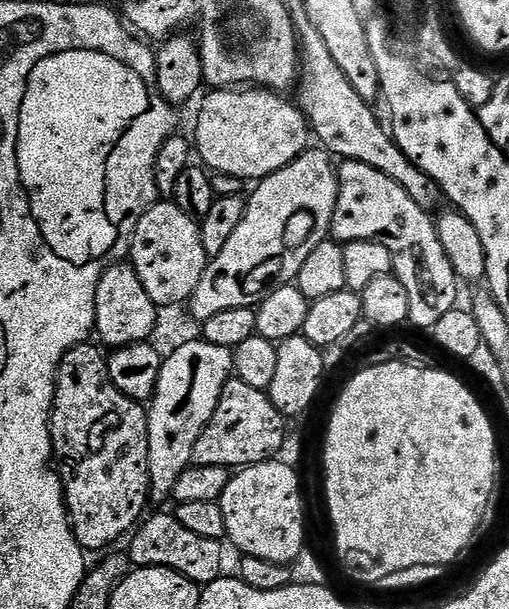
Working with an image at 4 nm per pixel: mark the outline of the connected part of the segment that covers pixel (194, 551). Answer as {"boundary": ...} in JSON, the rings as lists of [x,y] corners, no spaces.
{"boundary":[[[171,511],[150,516],[131,533],[132,545],[126,548],[126,555],[136,568],[169,568],[198,586],[221,579],[225,548],[221,541],[202,538],[202,534],[186,530]]]}

